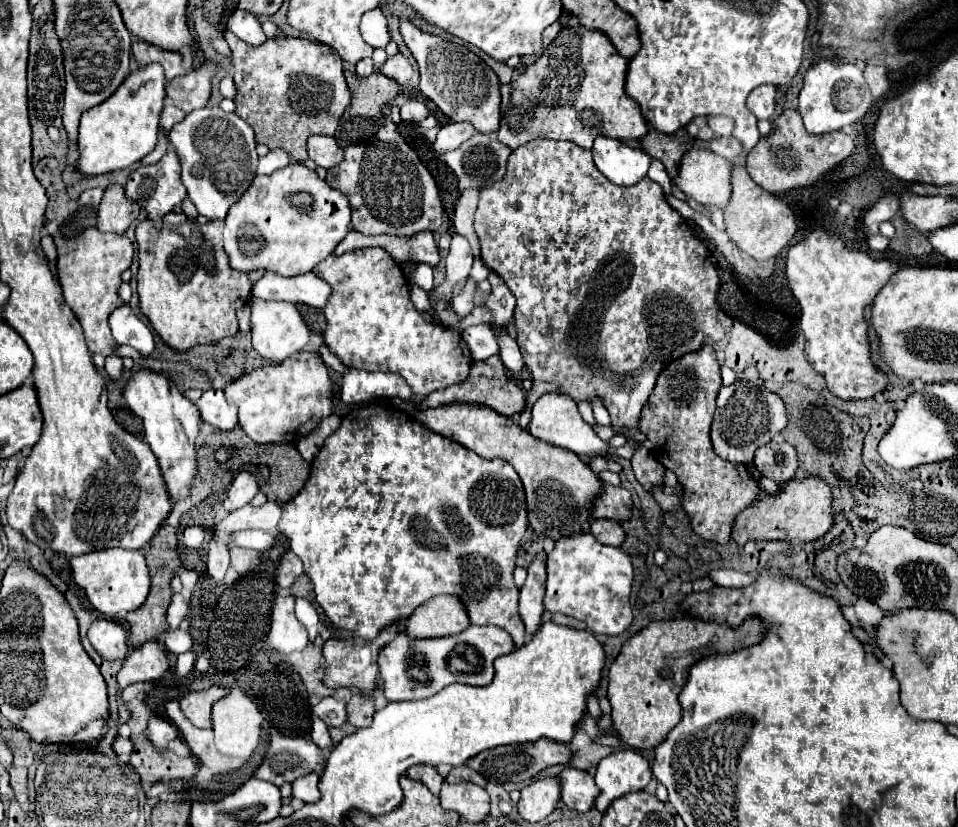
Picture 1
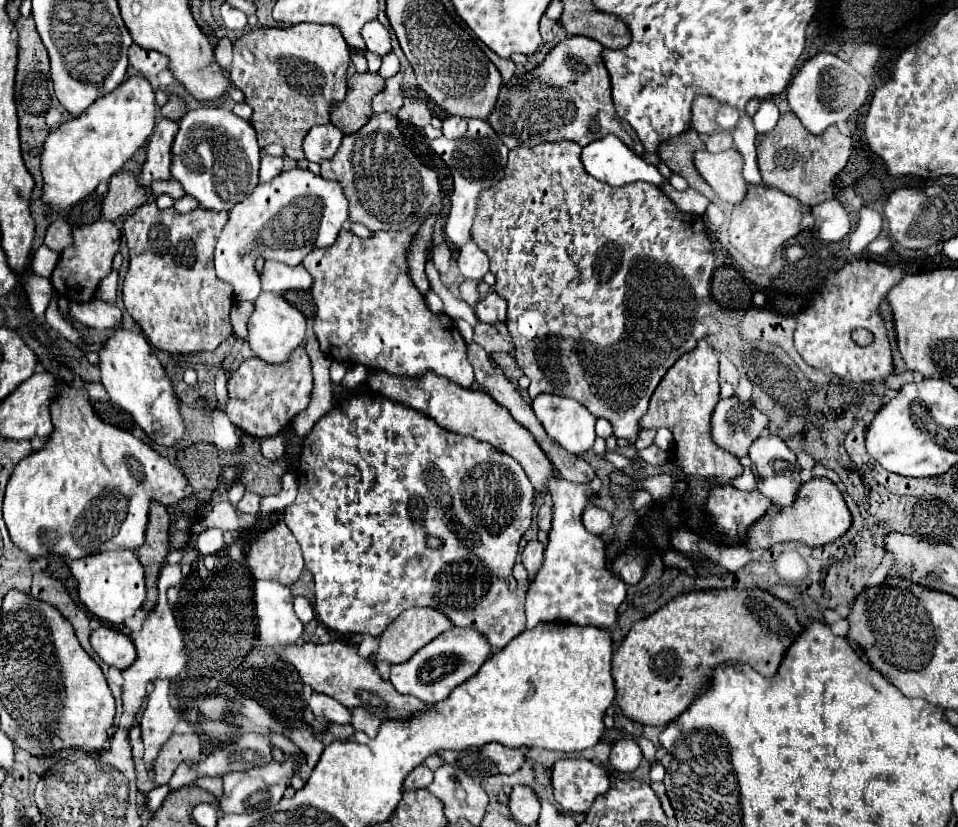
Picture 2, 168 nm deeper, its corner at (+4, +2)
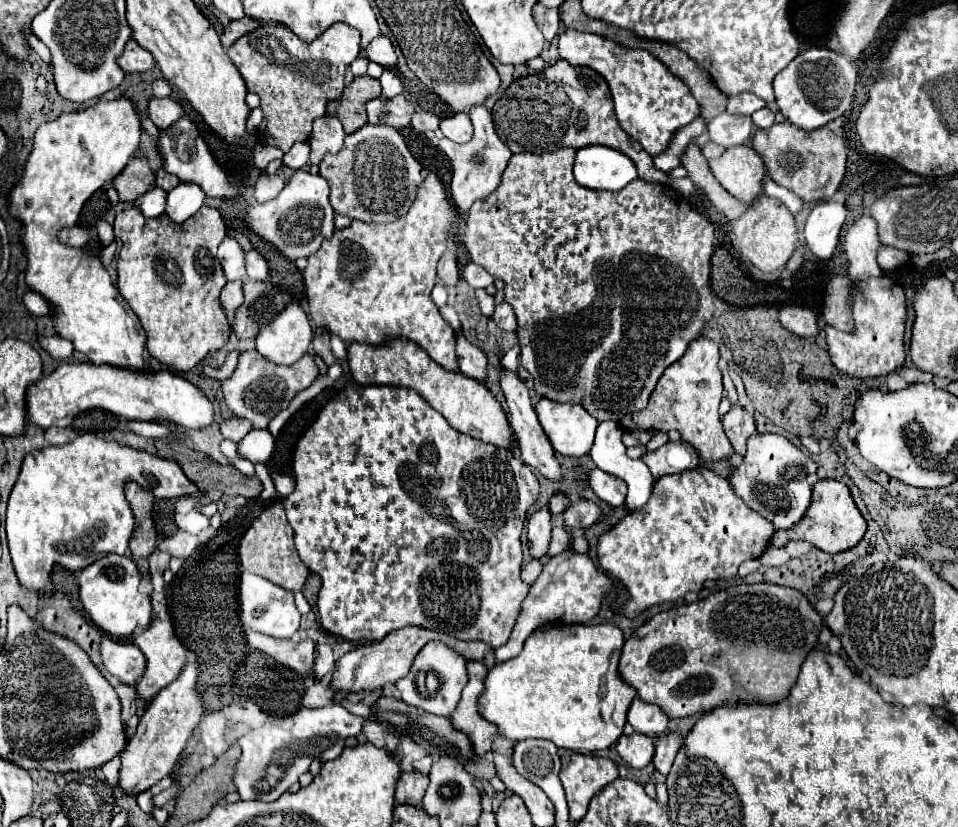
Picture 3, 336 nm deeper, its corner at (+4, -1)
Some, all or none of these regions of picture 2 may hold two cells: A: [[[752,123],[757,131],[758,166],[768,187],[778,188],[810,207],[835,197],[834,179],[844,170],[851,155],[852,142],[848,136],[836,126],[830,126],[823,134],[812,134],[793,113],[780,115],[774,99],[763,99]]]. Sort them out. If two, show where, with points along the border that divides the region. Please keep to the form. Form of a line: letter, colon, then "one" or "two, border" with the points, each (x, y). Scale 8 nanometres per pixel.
A: two, border (780, 115), (772, 129), (757, 133)

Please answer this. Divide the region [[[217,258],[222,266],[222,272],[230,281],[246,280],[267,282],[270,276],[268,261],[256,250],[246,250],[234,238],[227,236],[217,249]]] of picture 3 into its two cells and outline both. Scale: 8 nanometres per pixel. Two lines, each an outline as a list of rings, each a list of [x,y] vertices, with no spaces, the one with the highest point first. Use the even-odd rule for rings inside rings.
[[[227,236],[221,241],[217,249],[217,258],[227,282],[240,281],[243,283],[248,280],[245,249],[234,237]]]
[[[246,250],[246,272],[248,280],[257,282],[267,282],[270,276],[268,261],[256,250]]]

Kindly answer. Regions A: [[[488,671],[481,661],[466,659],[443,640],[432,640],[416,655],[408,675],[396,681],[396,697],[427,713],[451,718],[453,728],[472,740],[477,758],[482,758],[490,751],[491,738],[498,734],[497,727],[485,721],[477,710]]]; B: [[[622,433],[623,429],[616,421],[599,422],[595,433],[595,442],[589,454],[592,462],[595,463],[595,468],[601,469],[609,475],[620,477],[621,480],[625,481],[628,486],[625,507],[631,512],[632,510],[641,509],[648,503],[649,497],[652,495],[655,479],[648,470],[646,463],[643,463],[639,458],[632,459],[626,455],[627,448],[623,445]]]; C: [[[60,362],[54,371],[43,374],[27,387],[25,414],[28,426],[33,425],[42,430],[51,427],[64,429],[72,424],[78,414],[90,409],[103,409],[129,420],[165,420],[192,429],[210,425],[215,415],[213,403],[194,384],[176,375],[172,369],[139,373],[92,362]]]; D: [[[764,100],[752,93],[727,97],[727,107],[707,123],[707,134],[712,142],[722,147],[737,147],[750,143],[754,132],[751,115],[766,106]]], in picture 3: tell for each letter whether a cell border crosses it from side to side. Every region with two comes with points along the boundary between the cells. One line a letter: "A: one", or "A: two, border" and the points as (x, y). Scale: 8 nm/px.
A: two, border (469, 660), (466, 666), (467, 681), (463, 686), (451, 717)
B: one
C: one
D: two, border (724, 110), (732, 114), (750, 116)

